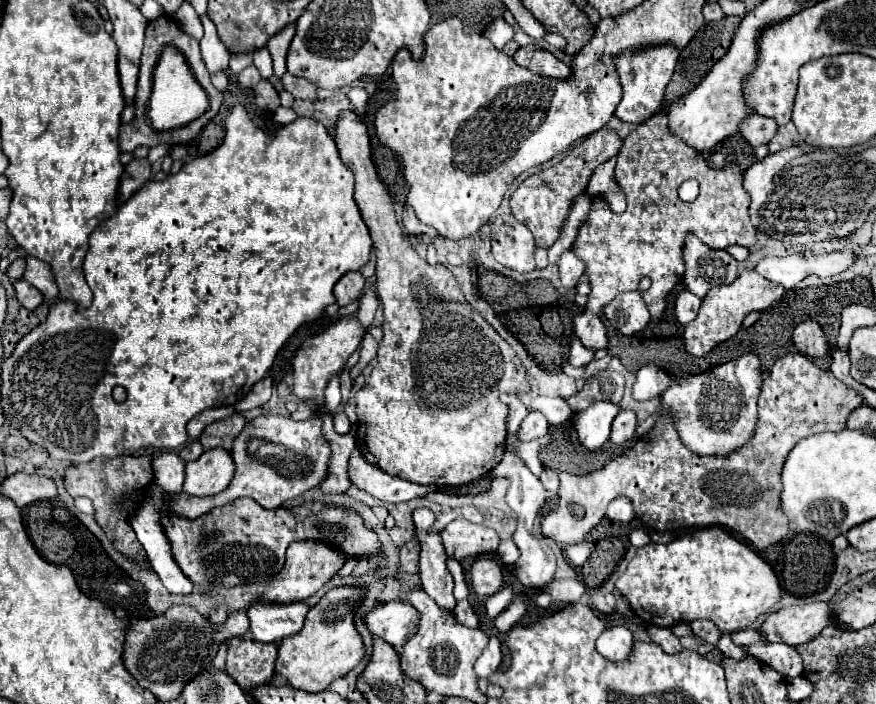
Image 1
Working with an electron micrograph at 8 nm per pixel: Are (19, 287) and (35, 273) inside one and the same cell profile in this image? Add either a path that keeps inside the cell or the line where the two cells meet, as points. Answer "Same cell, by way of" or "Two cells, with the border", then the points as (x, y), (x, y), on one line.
Two cells, with the border (22, 279), (26, 279), (28, 281), (28, 284), (34, 286), (34, 288), (37, 288), (43, 294), (42, 303), (34, 311)

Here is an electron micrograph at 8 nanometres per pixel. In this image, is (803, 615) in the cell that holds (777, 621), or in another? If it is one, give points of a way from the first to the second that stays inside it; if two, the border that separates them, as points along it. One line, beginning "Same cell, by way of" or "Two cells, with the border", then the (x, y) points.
Same cell, by way of (789, 621)

